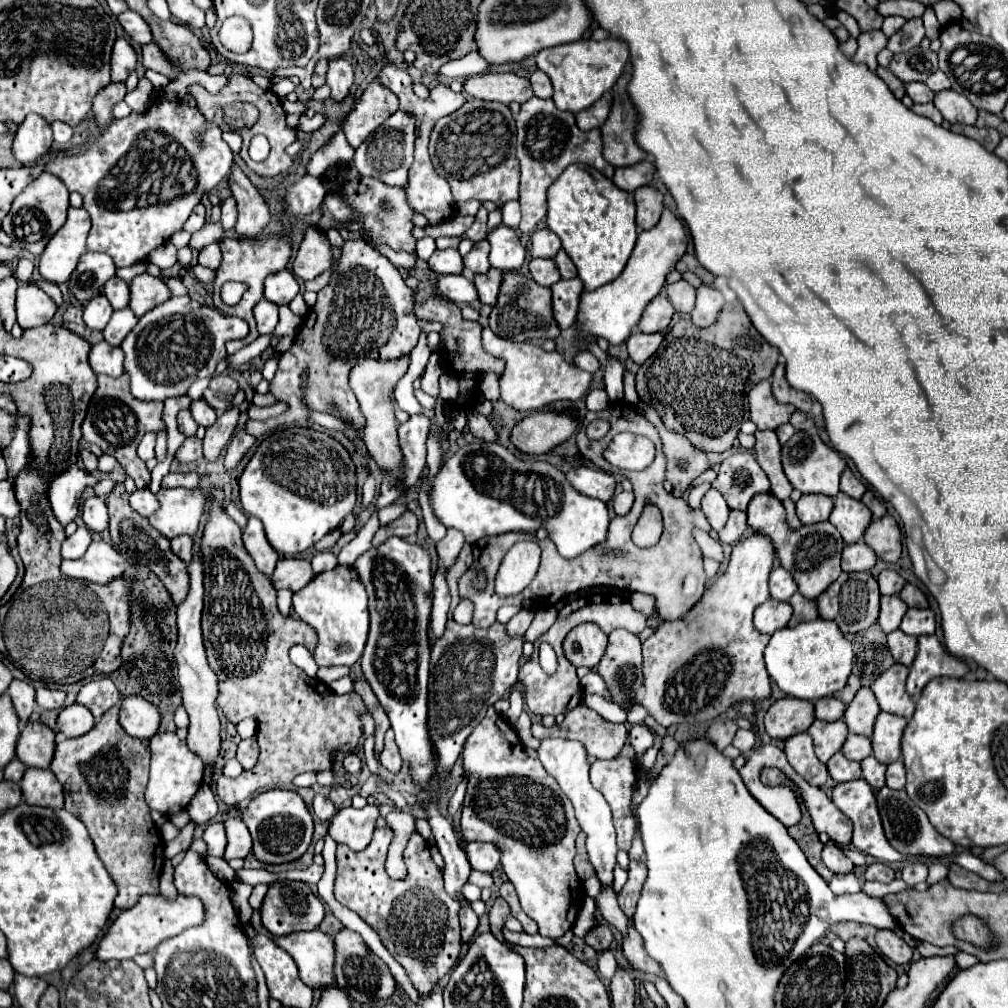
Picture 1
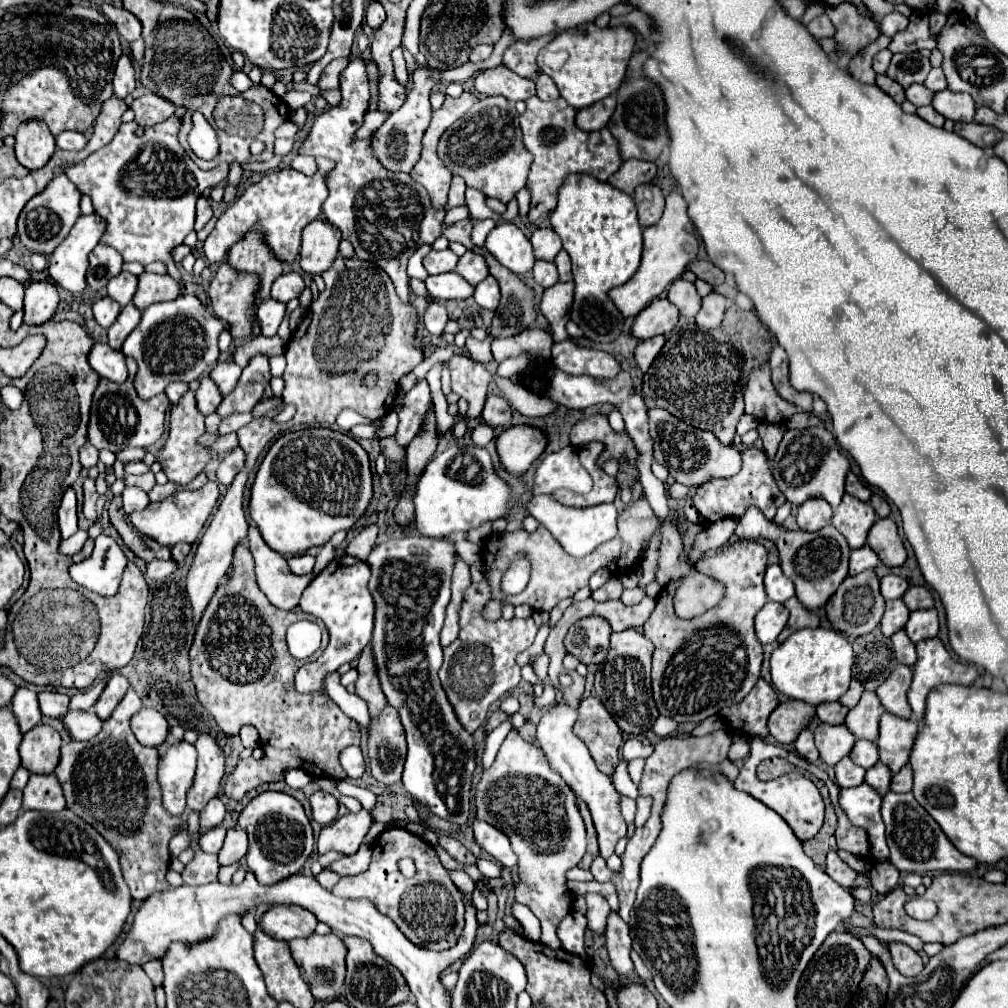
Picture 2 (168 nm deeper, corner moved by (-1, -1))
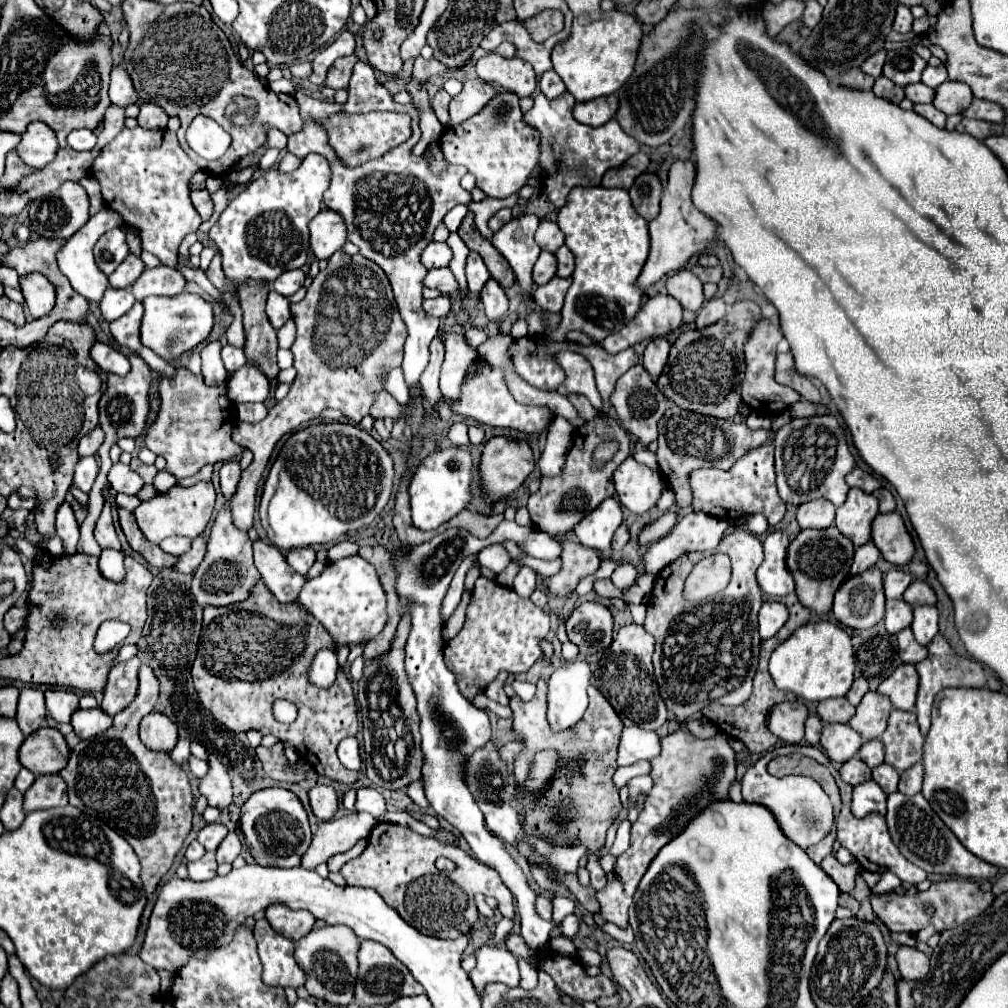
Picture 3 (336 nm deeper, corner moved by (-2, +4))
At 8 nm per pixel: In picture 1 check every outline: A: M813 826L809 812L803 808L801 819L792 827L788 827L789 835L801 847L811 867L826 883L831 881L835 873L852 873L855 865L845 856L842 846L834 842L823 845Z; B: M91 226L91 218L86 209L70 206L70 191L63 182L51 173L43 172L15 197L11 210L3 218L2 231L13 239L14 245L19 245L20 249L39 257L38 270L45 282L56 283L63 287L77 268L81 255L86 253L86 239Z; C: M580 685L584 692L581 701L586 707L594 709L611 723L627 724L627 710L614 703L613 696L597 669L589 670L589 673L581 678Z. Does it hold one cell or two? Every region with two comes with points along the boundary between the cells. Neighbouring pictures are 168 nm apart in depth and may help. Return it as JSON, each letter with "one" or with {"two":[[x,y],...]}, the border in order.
{"A":{"two":[[824,845],[821,849],[821,859],[834,873]]},"B":{"two":[[70,206],[67,209],[64,222],[48,239],[39,258]]},"C":{"two":[[584,693],[593,692],[599,694],[613,703]]}}

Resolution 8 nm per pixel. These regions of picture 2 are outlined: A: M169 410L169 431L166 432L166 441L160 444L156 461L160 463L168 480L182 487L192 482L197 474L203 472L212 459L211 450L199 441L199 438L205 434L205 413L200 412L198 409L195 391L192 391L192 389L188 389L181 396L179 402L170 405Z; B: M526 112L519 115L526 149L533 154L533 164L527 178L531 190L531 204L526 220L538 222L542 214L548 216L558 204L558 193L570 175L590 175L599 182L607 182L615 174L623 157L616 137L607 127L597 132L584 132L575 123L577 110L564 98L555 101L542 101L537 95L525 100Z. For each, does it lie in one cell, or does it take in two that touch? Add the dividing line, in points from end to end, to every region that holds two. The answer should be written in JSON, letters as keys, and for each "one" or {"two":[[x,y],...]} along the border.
{"A":"one","B":"one"}

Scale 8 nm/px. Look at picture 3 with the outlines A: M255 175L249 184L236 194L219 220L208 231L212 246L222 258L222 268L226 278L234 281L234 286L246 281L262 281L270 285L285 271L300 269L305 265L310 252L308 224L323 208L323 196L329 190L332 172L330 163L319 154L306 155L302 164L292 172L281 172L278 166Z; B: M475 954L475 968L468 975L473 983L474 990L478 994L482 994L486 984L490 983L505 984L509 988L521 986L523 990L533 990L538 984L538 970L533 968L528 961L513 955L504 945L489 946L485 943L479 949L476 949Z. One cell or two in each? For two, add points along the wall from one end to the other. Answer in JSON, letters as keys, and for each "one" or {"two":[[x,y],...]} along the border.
{"A":"one","B":{"two":[[518,958],[519,972],[520,985]]}}

